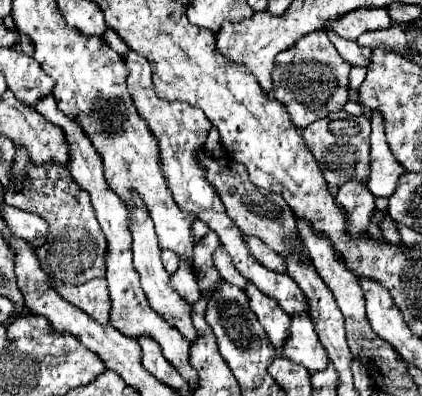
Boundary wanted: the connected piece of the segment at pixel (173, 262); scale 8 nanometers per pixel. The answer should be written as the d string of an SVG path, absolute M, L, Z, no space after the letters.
M164 250L162 252L162 264L164 264L164 268L166 268L168 274L174 274L178 270L180 260L178 260L178 256L172 250Z

